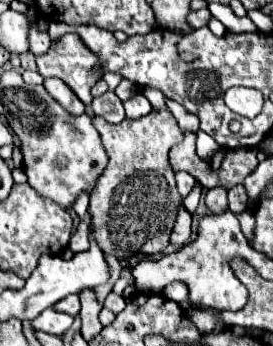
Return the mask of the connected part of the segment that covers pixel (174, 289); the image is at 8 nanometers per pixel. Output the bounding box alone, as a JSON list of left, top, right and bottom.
[162,282,189,304]

